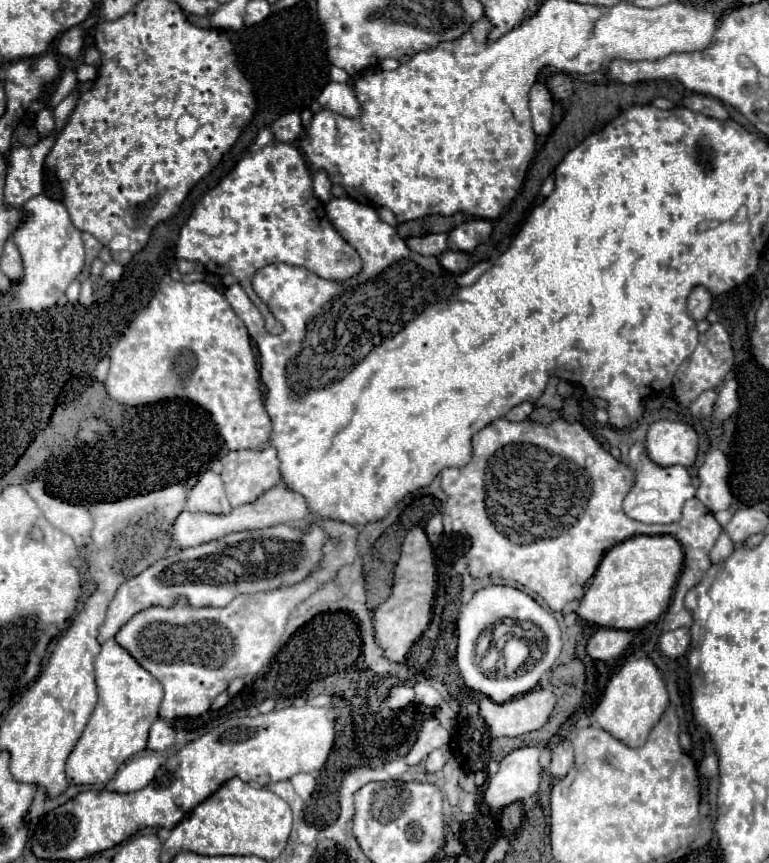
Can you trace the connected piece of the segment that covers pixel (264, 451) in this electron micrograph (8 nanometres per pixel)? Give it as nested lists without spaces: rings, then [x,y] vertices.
[[[266,444],[264,448],[250,448],[250,450],[236,450],[236,452],[228,452],[222,458],[222,480],[226,486],[226,494],[228,500],[232,504],[232,508],[238,508],[240,504],[250,504],[252,500],[258,500],[268,488],[276,486],[282,482],[280,476],[280,460],[276,456],[276,448],[272,448],[272,444]]]

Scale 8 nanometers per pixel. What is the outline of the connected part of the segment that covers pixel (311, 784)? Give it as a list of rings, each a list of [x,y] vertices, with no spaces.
[[[300,772],[301,774],[296,774],[294,778],[288,778],[290,780],[290,784],[292,784],[292,788],[294,788],[294,792],[302,798],[302,802],[306,804],[306,802],[310,798],[310,794],[312,794],[316,787],[315,777],[312,776],[313,772]]]

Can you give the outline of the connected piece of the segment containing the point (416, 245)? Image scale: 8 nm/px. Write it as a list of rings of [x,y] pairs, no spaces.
[[[426,234],[426,236],[416,236],[416,238],[408,238],[406,244],[408,248],[412,248],[414,252],[422,254],[422,256],[440,256],[448,246],[446,246],[446,234]]]

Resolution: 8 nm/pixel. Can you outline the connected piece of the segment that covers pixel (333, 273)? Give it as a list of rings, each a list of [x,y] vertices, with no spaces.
[[[268,128],[260,130],[236,168],[196,204],[192,216],[180,230],[176,258],[200,262],[218,276],[236,276],[248,298],[264,316],[270,334],[280,334],[284,328],[252,290],[256,270],[284,262],[302,266],[320,278],[344,282],[362,268],[358,252],[332,228],[322,210],[322,202],[314,196],[312,176],[300,150],[274,140]]]

